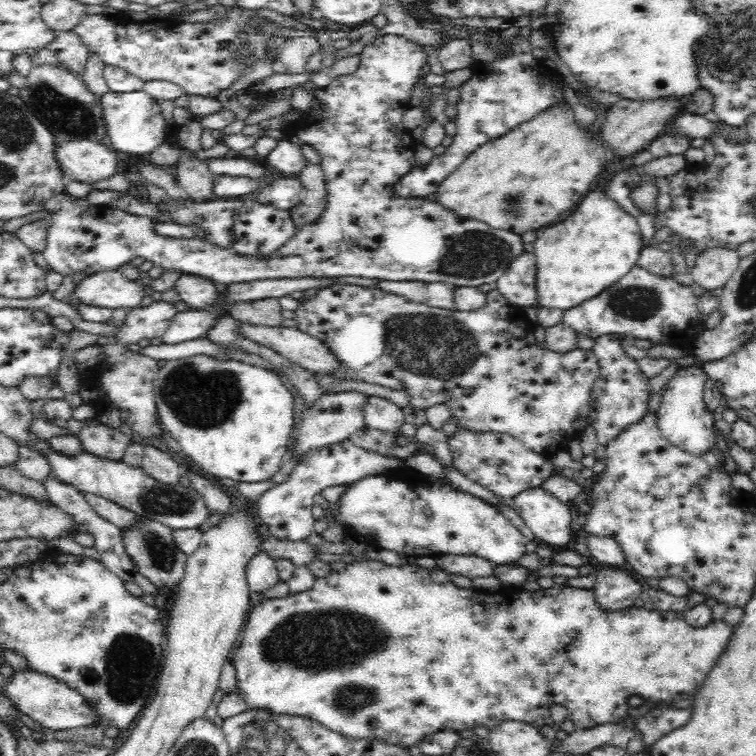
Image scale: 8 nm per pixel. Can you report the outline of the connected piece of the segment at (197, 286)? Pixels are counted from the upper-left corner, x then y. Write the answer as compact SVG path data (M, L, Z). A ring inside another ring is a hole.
M180 275L173 289L192 309L207 309L219 297L219 285L198 275Z

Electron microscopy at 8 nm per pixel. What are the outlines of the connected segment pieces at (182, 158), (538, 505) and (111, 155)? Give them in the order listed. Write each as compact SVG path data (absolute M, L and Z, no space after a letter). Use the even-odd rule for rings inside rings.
M181 148L181 150L182 154L180 154L176 166L172 169L175 180L190 195L190 198L196 199L197 202L212 201L215 176L209 172L204 162L194 157L194 152L185 148Z
M541 486L526 488L519 492L518 496L513 496L512 507L530 528L535 540L539 543L545 543L554 550L560 550L573 543L571 505L562 503L555 496L548 494Z
M68 140L56 143L56 161L66 181L94 184L116 174L116 152L96 140Z

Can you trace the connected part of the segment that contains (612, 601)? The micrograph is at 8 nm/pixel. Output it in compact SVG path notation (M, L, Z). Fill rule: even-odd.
M601 568L594 583L595 600L601 608L618 611L633 607L635 600L641 598L643 587L617 568Z

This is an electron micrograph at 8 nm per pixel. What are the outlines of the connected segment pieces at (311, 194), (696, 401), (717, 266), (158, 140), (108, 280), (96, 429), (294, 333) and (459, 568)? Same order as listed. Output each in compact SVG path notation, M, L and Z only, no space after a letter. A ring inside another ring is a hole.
M308 162L298 178L305 190L305 198L302 204L289 210L290 218L296 225L296 231L304 225L315 223L322 211L325 210L328 201L326 193L326 179L321 166Z
M699 365L679 367L666 387L661 390L662 400L656 410L656 423L658 423L662 437L666 438L668 443L672 443L692 455L701 455L704 451L716 447L715 436L717 433L715 433L713 413L708 412L703 400L707 380L707 374Z
M712 248L696 258L691 270L693 282L707 291L723 288L728 279L734 274L741 260L737 251Z
M143 90L127 93L108 91L99 97L108 140L115 151L148 156L160 144L164 143L168 133L162 124L164 118L161 114L161 108L147 92Z
M102 271L86 275L75 286L73 296L82 304L102 308L136 308L147 301L148 293L135 280L126 279L121 271Z
M97 417L86 420L87 425L78 433L82 452L122 461L124 450L131 444L130 440L119 430L97 422Z
M238 322L238 325L240 325L240 331L246 339L252 339L254 343L260 343L278 352L292 364L308 372L313 372L317 376L332 374L332 372L338 372L338 368L342 368L342 363L338 363L334 353L324 343L296 328L283 327L282 325L270 328L266 325L246 324L245 322Z
M436 555L436 566L446 574L462 575L470 580L477 576L492 576L495 564L476 555Z

